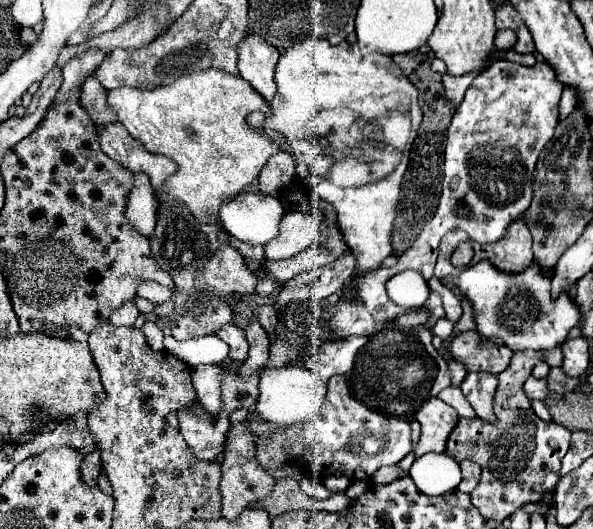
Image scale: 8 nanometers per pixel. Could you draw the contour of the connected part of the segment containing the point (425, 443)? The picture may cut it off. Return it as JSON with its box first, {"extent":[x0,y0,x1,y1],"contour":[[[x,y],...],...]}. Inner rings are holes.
{"extent":[414,397,460,457],"contour":[[[438,397],[428,399],[428,403],[424,403],[424,407],[420,407],[420,411],[416,411],[414,417],[422,427],[420,441],[418,445],[414,445],[416,457],[422,457],[424,453],[430,453],[430,451],[442,453],[446,447],[448,435],[452,433],[452,427],[456,427],[460,419],[456,409],[446,405]]]}

